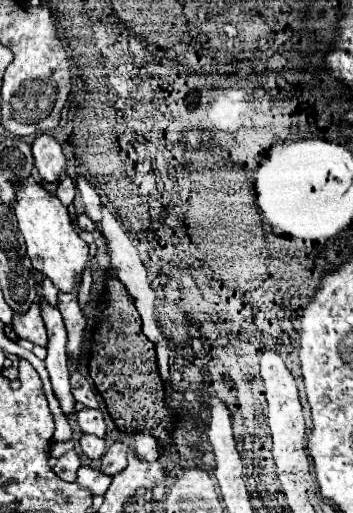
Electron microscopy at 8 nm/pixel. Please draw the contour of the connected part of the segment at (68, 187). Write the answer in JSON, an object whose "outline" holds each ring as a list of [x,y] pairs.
{"outline":[[[64,175],[64,177],[60,179],[58,189],[56,189],[56,197],[58,197],[64,205],[70,205],[70,203],[72,203],[72,199],[74,199],[74,181],[72,181],[68,175]]]}

